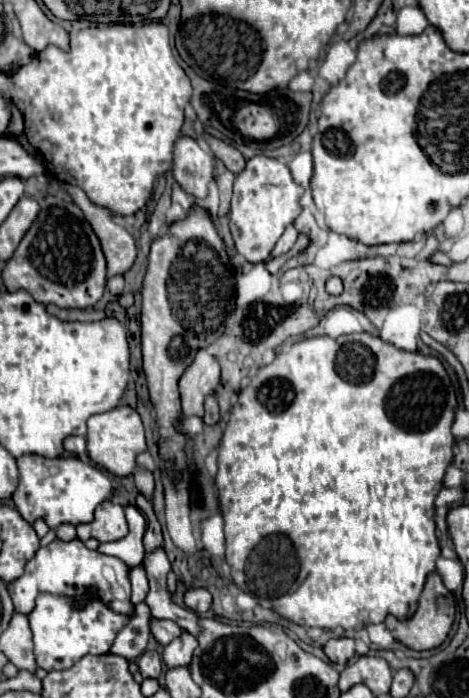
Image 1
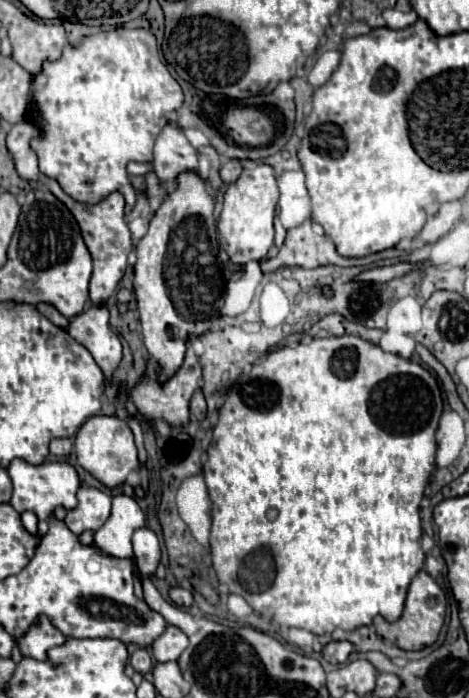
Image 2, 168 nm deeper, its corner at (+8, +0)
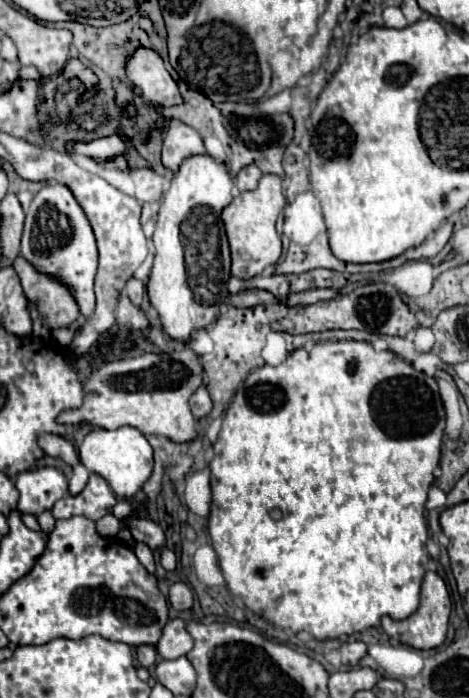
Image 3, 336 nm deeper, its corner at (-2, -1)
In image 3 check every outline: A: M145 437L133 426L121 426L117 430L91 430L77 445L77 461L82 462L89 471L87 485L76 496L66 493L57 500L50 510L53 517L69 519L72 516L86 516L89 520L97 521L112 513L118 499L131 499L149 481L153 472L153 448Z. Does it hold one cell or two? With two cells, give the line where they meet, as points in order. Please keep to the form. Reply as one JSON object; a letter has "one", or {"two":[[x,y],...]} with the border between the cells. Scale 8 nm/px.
{"A":{"two":[[89,473],[98,473],[108,483],[110,489],[118,498]]}}

